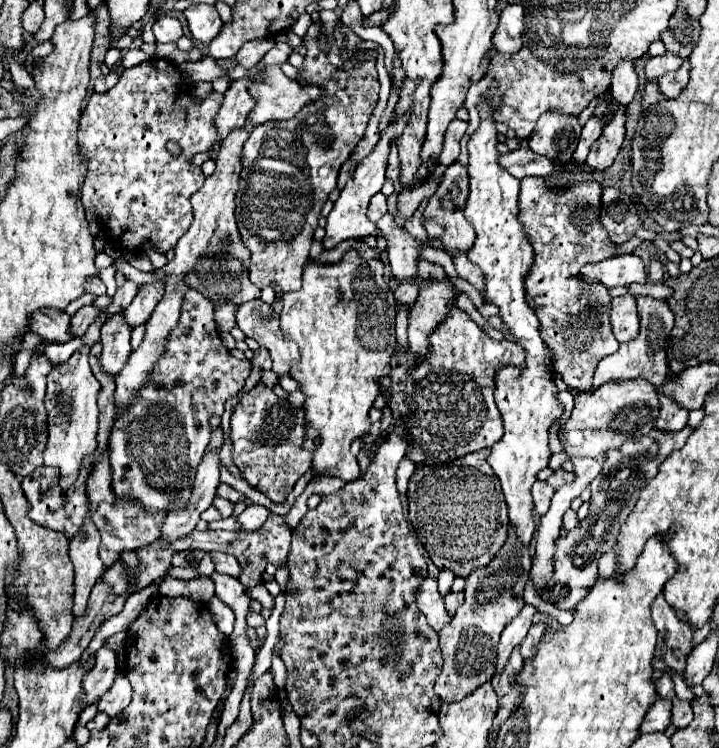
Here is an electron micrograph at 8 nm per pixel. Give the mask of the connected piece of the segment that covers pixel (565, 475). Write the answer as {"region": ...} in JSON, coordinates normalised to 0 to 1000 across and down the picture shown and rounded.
{"region":[[[777,626],[777,628],[772,628],[772,631],[761,639],[761,647],[764,647],[764,650],[769,650],[769,652],[775,655],[775,652],[780,652],[783,647],[797,644],[797,639],[800,639],[800,634],[797,634],[797,631],[786,631],[783,626]]]}

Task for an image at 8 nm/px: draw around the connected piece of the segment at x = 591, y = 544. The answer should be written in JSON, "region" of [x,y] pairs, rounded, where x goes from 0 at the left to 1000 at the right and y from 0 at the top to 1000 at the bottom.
{"region":[[[957,568],[942,578],[919,578],[908,572],[903,580],[894,580],[892,586],[880,586],[869,591],[864,599],[841,604],[847,615],[841,615],[836,634],[844,634],[844,636],[830,636],[822,644],[819,690],[811,698],[805,698],[803,706],[789,711],[786,719],[775,722],[772,767],[761,778],[761,786],[755,789],[755,802],[772,807],[780,816],[791,816],[791,818],[800,816],[803,805],[808,805],[808,799],[814,799],[814,794],[819,791],[819,783],[830,778],[830,751],[839,741],[844,741],[853,733],[858,711],[869,701],[872,690],[878,687],[889,666],[889,658],[900,650],[903,642],[914,636],[917,620],[939,599],[949,599],[962,578],[964,572]]]}

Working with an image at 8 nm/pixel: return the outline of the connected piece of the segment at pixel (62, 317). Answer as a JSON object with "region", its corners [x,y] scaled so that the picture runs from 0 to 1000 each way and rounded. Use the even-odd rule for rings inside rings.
{"region":[[[51,414],[40,425],[40,441],[68,457],[76,455],[76,457],[88,460],[88,457],[99,455],[96,428],[99,425],[88,414]]]}

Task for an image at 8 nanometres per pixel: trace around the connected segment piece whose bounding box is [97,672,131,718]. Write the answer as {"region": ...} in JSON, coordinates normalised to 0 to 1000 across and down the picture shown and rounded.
{"region":[[[163,901],[160,904],[160,912],[157,912],[157,920],[138,936],[135,947],[149,955],[152,960],[160,960],[177,941],[182,939],[182,917],[179,917],[179,909],[174,906],[174,901]]]}

